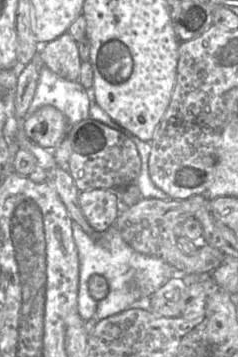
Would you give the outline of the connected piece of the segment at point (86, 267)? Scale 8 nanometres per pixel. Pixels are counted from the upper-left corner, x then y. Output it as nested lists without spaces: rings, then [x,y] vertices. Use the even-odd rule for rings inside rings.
[[[73,222],[72,234],[79,258],[78,314],[84,321],[94,316],[98,322],[130,307],[139,306],[169,278],[182,279],[183,274],[186,274],[157,257],[135,251],[122,239],[114,225],[99,234],[97,238],[93,238]],[[94,274],[102,275],[109,287],[108,295],[99,302],[91,297],[88,289],[89,278]]]

